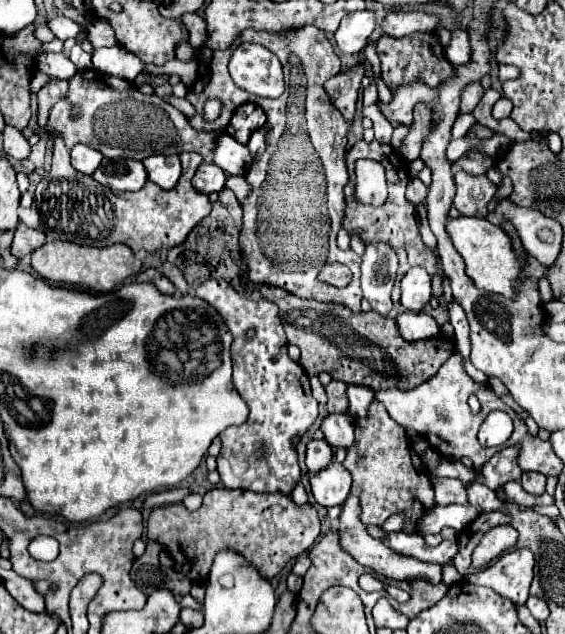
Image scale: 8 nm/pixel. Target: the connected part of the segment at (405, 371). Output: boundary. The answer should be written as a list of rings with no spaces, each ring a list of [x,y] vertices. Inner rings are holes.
[[[260,285],[260,293],[264,299],[280,307],[280,319],[286,329],[288,343],[300,347],[300,363],[308,375],[326,371],[338,381],[364,385],[372,391],[390,387],[412,389],[436,375],[442,363],[454,353],[454,345],[444,339],[424,339],[414,343],[402,341],[396,333],[394,319],[380,317],[376,311],[352,313],[342,305],[300,299],[272,285]]]

